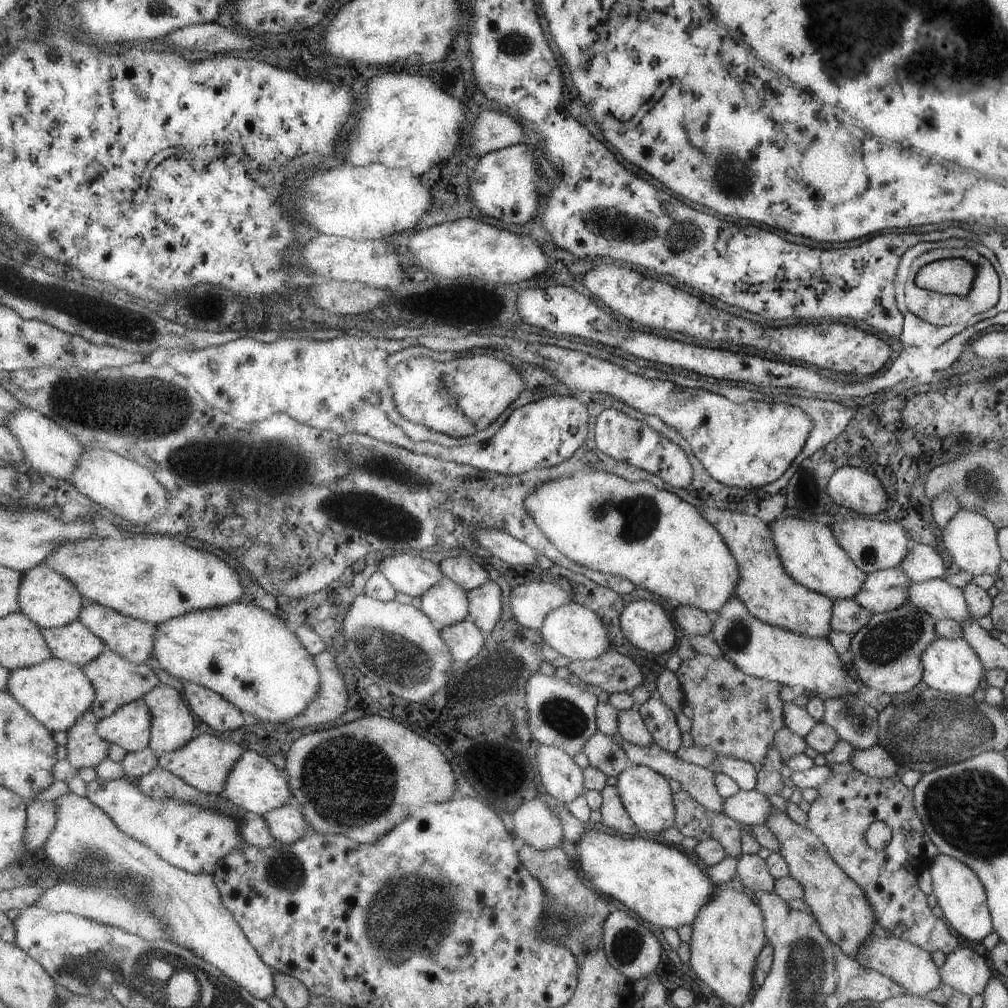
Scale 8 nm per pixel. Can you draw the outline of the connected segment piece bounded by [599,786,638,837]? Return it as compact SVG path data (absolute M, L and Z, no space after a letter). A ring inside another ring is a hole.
M605 786L600 791L602 799L601 808L599 808L599 816L601 823L609 828L611 831L618 833L621 836L633 835L638 832L635 824L631 822L631 818L623 809L621 800L619 799L619 792L615 786Z

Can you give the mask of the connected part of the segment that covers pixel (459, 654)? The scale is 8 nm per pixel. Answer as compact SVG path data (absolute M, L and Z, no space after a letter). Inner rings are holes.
M468 618L451 624L442 626L439 629L441 640L445 640L447 650L451 652L454 662L463 662L475 657L481 652L484 644L484 634Z

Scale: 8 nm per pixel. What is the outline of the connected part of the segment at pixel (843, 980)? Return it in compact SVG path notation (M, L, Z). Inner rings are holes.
M836 946L834 954L836 990L846 997L844 1004L857 1000L883 1001L893 996L908 995L905 988L879 972L861 967Z

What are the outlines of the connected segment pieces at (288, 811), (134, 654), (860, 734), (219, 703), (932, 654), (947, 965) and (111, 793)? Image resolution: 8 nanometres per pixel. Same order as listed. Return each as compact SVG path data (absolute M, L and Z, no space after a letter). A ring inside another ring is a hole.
M291 798L289 804L275 808L262 818L276 843L293 844L295 840L299 840L303 834L310 831L309 824L305 822L301 808L294 798Z
M88 601L79 619L87 624L87 628L91 628L95 634L103 638L103 642L107 644L108 649L121 654L126 660L133 663L146 663L147 660L154 657L155 636L157 636L159 625L130 618L113 608L98 604L96 601Z
M843 694L837 698L824 700L823 707L822 722L833 728L837 737L847 742L853 749L865 750L873 744L879 744L879 740L877 740L878 712L863 702L857 694Z
M187 680L183 681L182 685L192 712L210 728L223 733L248 724L248 717L221 694Z
M935 638L931 644L927 644L921 655L921 666L923 666L921 680L927 687L943 694L965 696L965 698L972 698L974 691L979 687L984 671L973 648L963 638Z
M963 946L947 955L938 970L942 984L969 998L982 995L987 980L991 978L987 960Z
M96 777L86 786L86 798L98 805L129 836L151 846L169 864L191 874L214 874L215 868L235 848L243 848L242 813L235 816L235 804L223 802L221 808L207 808L203 802L183 802L148 796L129 777L104 780Z

